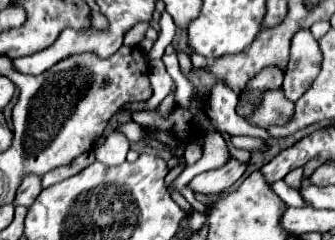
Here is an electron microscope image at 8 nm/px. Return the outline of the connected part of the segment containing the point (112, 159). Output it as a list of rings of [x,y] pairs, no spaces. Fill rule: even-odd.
[[[109,133],[105,145],[101,145],[95,151],[95,157],[103,165],[119,165],[125,161],[127,151],[129,151],[129,141],[121,133]]]

